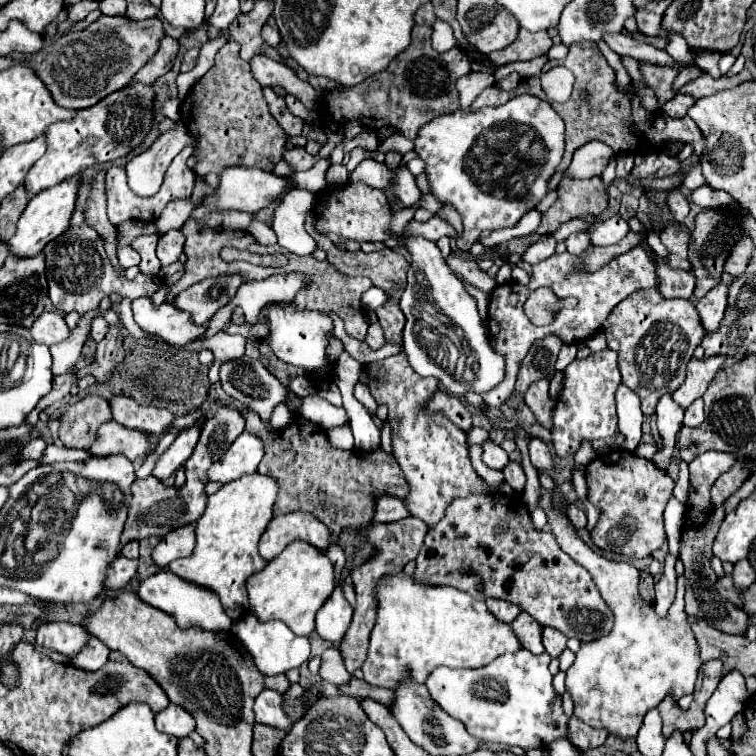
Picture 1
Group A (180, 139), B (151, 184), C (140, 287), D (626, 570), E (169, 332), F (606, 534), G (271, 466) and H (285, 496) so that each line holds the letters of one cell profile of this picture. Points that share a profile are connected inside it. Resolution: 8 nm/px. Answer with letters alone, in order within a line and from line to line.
A B
C
D
E
F
G H

